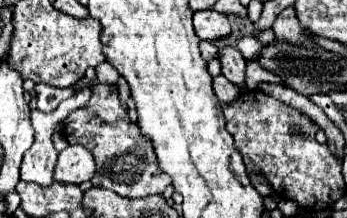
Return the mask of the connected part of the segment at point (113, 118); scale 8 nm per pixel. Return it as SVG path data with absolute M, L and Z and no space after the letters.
M82 77L72 85L76 91L90 87L92 97L86 105L74 109L64 121L64 137L70 145L84 145L96 159L96 175L92 177L92 185L100 189L110 189L124 197L148 197L162 193L170 179L158 167L158 159L154 155L154 147L148 137L144 137L136 123L130 121L128 111L122 107L118 99L116 85L102 85L98 81L90 81Z

